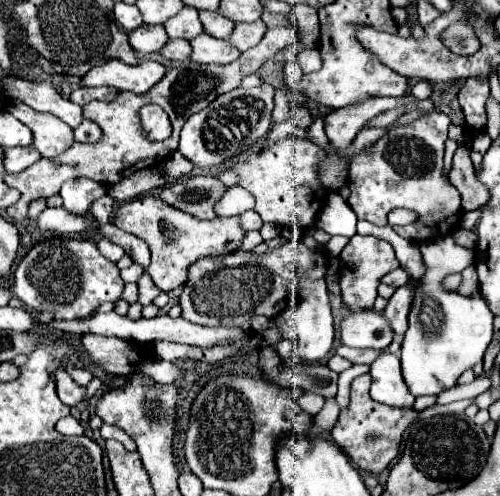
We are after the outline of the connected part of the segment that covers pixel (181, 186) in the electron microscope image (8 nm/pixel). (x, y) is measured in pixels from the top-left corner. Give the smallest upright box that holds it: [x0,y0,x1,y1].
[160,175,228,219]

